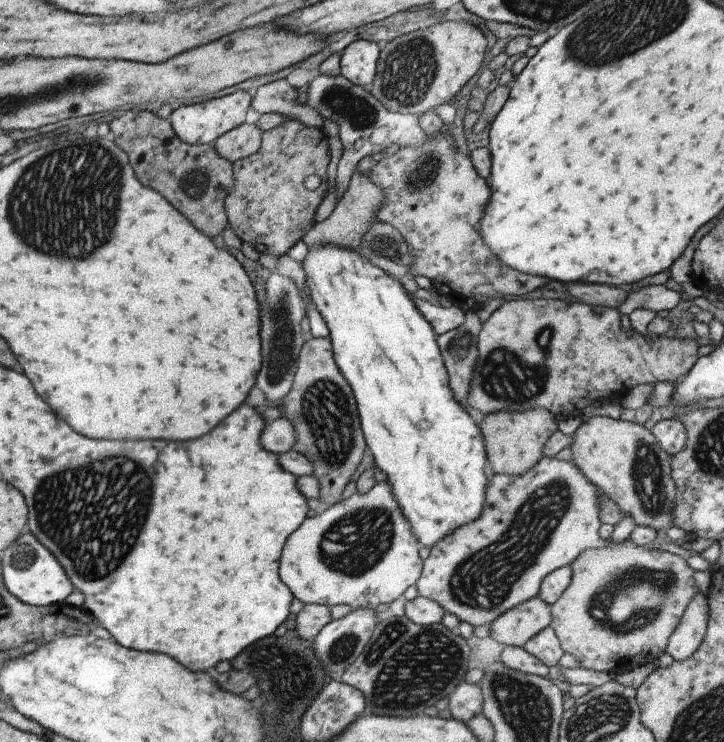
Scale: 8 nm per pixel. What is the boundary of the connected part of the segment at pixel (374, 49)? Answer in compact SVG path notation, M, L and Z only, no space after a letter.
M364 39L352 42L341 53L341 75L351 83L370 88L380 53L377 42Z

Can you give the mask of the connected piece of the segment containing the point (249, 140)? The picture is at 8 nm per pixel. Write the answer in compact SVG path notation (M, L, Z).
M244 121L240 126L219 136L214 146L222 158L233 163L238 159L247 159L258 152L262 133L257 123L249 124Z

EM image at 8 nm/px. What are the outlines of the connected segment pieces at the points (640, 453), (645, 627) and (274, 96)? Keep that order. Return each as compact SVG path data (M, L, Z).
M586 414L572 436L572 462L606 498L618 503L625 516L631 513L636 524L652 527L658 532L673 523L675 486L669 475L671 457L658 444L651 430L619 418Z
M630 543L585 550L570 566L570 584L551 605L550 625L565 652L581 662L580 668L606 671L613 677L643 663L655 662L665 652L670 635L699 591L694 583L694 570L686 559L668 551L649 550Z
M286 79L272 81L253 90L251 106L261 113L282 113L307 127L323 130L325 120L309 104L296 102L300 93Z

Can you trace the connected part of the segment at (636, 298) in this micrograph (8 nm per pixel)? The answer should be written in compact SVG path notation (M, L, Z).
M666 283L661 285L646 285L633 290L626 287L627 297L617 306L620 314L630 314L636 308L646 308L648 310L672 310L681 300L678 292L666 287Z

